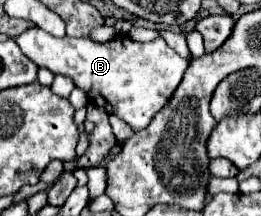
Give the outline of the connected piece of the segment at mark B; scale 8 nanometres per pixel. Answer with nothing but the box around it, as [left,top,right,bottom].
[16,27,190,131]

